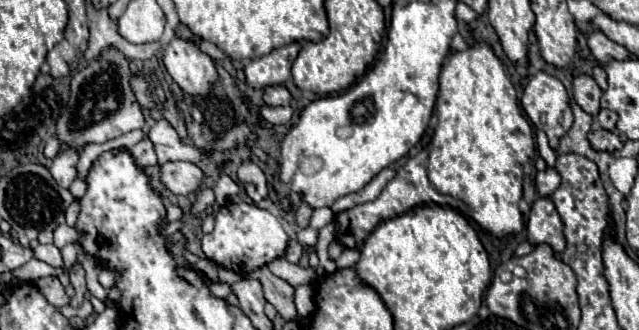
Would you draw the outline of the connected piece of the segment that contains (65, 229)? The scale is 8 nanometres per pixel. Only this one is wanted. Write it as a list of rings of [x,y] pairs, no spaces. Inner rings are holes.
[[[60,223],[58,228],[54,230],[54,246],[62,248],[66,244],[74,244],[78,240],[78,232],[72,226],[66,226],[65,223]]]

